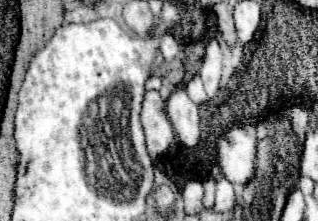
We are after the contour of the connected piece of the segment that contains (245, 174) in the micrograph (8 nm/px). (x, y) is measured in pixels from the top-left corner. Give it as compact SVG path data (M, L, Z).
M234 126L218 138L218 162L232 184L246 184L254 174L256 138L244 126Z

